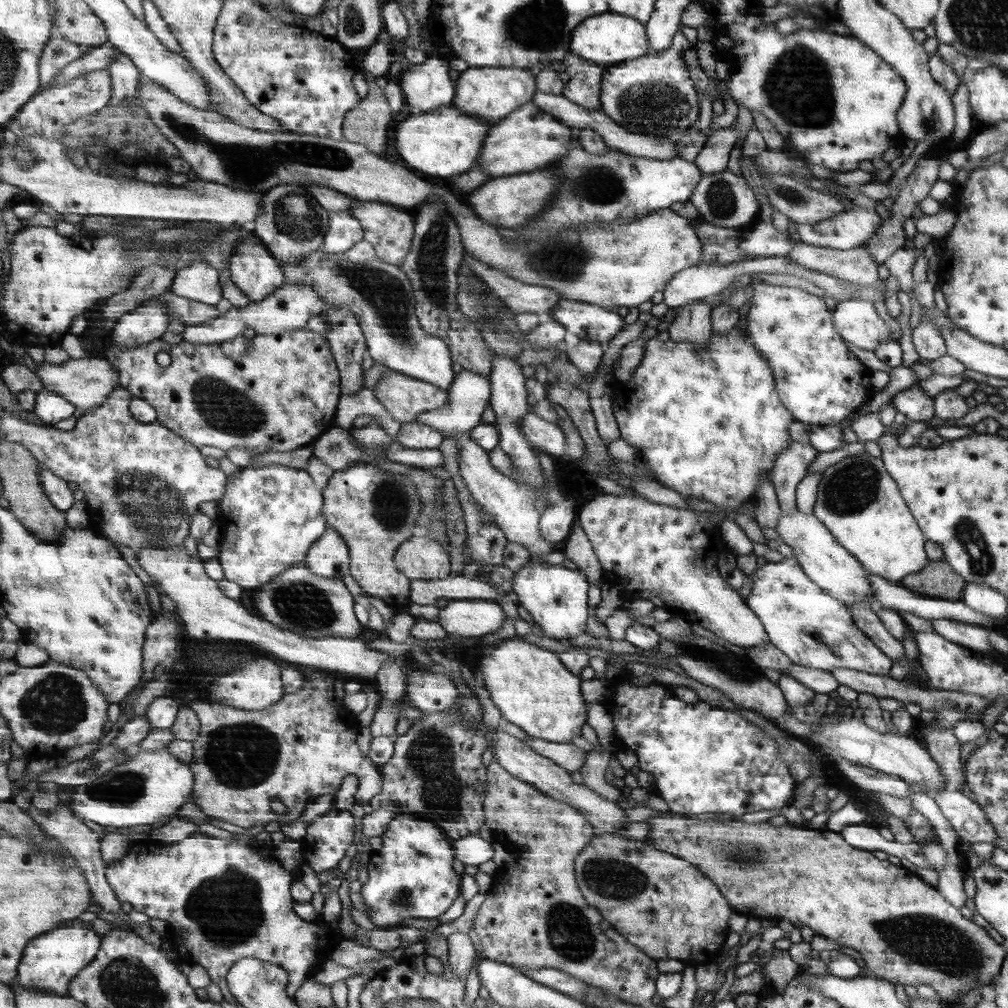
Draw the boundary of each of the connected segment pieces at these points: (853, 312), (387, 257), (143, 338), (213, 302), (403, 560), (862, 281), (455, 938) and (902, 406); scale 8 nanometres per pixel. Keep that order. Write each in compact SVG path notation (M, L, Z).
M857 299L841 301L832 311L832 318L836 334L861 350L872 351L877 343L893 340L871 303Z
M359 201L352 206L352 215L358 218L365 229L365 239L375 245L377 259L391 266L400 267L411 248L414 222L406 210L399 210L391 205L377 202Z
M145 302L119 318L112 332L112 345L140 347L162 338L169 328L169 311L159 302Z
M197 257L179 273L172 285L173 293L205 305L217 306L223 300L219 271L205 257Z
M413 535L396 550L397 568L409 580L443 580L449 576L449 557L438 542Z
M794 243L787 258L793 263L825 276L847 280L859 286L879 284L877 264L869 258L865 247L835 250L803 243Z
M455 931L446 936L448 946L448 966L453 974L456 974L463 982L473 958L475 948L471 945L466 933Z
M917 382L895 394L890 401L897 412L910 421L923 422L934 416L933 399L921 390Z

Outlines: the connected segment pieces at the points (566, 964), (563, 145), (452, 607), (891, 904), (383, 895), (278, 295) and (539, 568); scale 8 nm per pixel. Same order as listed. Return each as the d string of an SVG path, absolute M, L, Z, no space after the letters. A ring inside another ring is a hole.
M495 760L486 768L487 791L483 810L523 810L523 812L484 812L484 824L491 830L492 838L499 840L511 852L512 860L500 869L492 880L491 889L485 894L472 925L481 940L481 958L496 960L515 969L554 968L594 986L609 996L618 997L630 1005L640 1005L656 992L656 960L649 958L589 906L579 888L574 874L575 860L581 849L592 840L591 824L575 807L557 802L528 783L512 778ZM605 942L615 944L615 952L605 949Z
M532 101L526 102L488 128L473 168L478 167L491 179L541 169L562 157L568 146L577 141L575 131L557 122L552 115L545 114Z
M454 600L438 610L436 621L448 636L479 639L501 629L503 611L495 601Z
M669 811L659 817L648 819L644 822L650 826L647 838L652 840L651 845L655 849L667 851L669 854L676 855L677 858L685 859L685 862L692 863L694 867L697 867L697 870L703 872L705 878L711 879L716 884L716 887L719 888L720 893L724 895L728 905L732 906L733 910L737 910L737 912L747 917L772 918L771 920L777 921L785 918L797 930L801 926L807 926L807 928L812 930L813 934L823 936L823 938L833 940L833 942L837 941L839 946L846 946L847 948L851 948L851 950L855 950L855 952L859 952L870 976L886 980L892 985L901 984L902 986L916 987L919 984L927 984L927 986L933 988L941 1000L955 1004L956 1000L964 994L965 990L973 990L974 988L980 988L980 986L991 985L993 976L1000 972L1005 956L1005 952L1003 952L1005 950L1004 945L996 943L981 926L978 926L969 919L965 919L959 913L957 907L947 902L944 895L937 891L935 887L923 883L915 872L910 872L905 867L889 863L884 856L879 856L877 853L857 850L849 846L839 833L823 828L818 830L803 826L790 826L789 824L771 826L767 823L751 825L741 823L740 821L700 822L694 819L690 820L685 816L681 817Z
M396 814L380 837L381 847L373 853L373 862L367 865L368 881L360 892L375 927L389 929L403 926L408 918L436 919L443 914L459 894L459 875L451 869L454 856L444 831L418 816Z
M285 284L277 289L265 301L249 303L244 308L231 307L221 314L220 318L186 327L182 340L191 344L221 344L242 336L249 328L257 335L279 335L308 327L311 318L320 316L325 309L325 303L317 290L307 285Z
M529 561L514 572L512 590L518 596L516 604L524 608L534 620L533 626L540 628L544 636L563 646L571 646L569 638L585 634L587 622L587 588L585 576L580 571L553 566L549 563Z

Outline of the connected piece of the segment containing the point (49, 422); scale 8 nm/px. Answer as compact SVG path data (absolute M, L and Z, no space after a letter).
M45 389L38 393L34 413L46 426L54 426L59 420L71 418L75 414L75 409L68 399Z

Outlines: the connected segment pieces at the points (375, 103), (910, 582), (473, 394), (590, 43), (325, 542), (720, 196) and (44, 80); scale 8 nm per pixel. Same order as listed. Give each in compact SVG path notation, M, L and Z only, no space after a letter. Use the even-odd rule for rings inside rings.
M370 82L369 91L360 103L349 109L344 120L344 140L361 143L375 154L382 153L387 148L387 132L391 109L380 93L380 82Z
M943 559L927 561L918 573L903 577L899 585L922 597L941 600L960 600L964 579Z
M461 369L453 375L452 384L449 385L446 392L447 403L443 407L433 411L419 413L411 421L430 426L444 437L448 436L448 434L469 435L471 429L480 423L481 413L489 405L491 388L489 388L488 377Z
M607 11L592 17L584 18L573 29L573 38L570 42L573 55L602 68L620 65L626 61L637 60L644 57L650 49L648 46L647 28L637 19L628 15L613 14Z
M336 530L328 531L308 552L306 565L319 576L341 578L350 573L350 550Z
M734 168L702 176L688 201L698 210L699 220L711 226L745 229L757 221L759 205L755 195Z
M51 36L43 48L43 54L39 60L41 86L43 88L49 87L63 69L67 69L71 62L83 58L83 55L91 49L90 46L75 44L69 39Z

